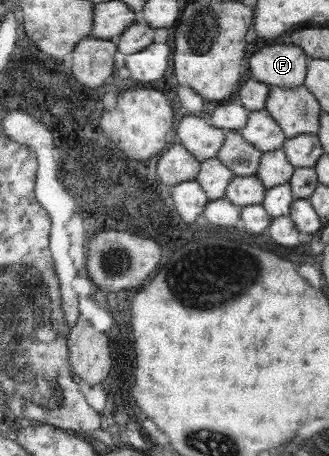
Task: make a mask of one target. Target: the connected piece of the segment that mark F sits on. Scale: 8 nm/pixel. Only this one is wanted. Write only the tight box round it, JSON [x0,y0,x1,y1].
[248,41,306,88]

